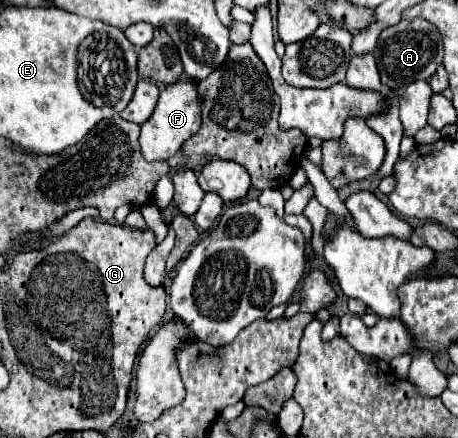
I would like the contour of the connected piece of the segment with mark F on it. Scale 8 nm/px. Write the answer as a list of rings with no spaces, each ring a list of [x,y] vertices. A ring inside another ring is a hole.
[[[181,76],[181,80],[169,84],[157,100],[155,112],[151,114],[151,118],[141,126],[141,136],[139,136],[139,144],[141,144],[141,154],[145,156],[145,160],[155,162],[155,160],[167,160],[171,158],[175,152],[179,152],[181,144],[185,140],[189,140],[201,126],[201,102],[199,102],[199,94],[197,94],[197,82],[193,78]]]

